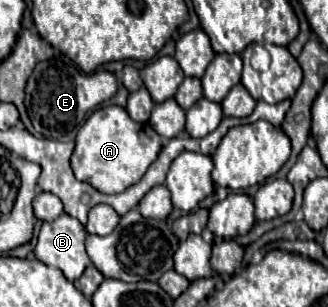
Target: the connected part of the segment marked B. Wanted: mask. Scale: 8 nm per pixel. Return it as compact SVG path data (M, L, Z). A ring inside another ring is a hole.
M64 212L56 220L42 224L34 254L40 262L62 270L62 274L74 282L90 264L84 240L86 228Z

